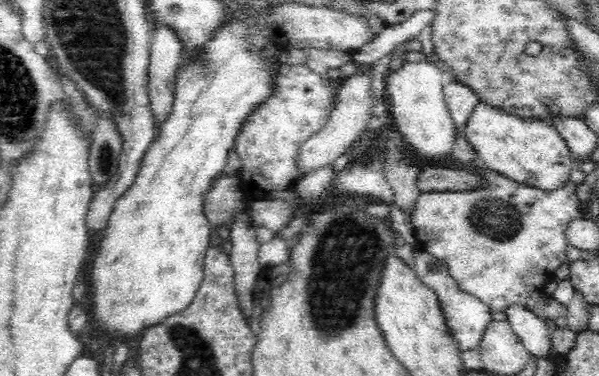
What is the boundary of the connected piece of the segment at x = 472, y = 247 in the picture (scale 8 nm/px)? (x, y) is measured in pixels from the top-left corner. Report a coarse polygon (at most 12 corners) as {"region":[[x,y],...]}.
{"region":[[452,156],[469,190],[422,192],[421,253],[493,311],[546,298],[578,185],[535,188]]}

